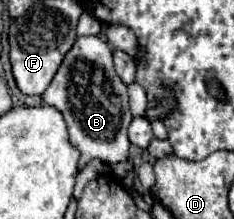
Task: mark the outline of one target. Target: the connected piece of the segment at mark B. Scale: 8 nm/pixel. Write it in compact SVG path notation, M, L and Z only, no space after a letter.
M77 37L51 85L43 93L43 101L63 115L69 129L69 143L81 153L77 165L79 171L95 157L105 163L127 161L127 127L133 115L129 111L127 85L113 69L113 51L105 39Z

